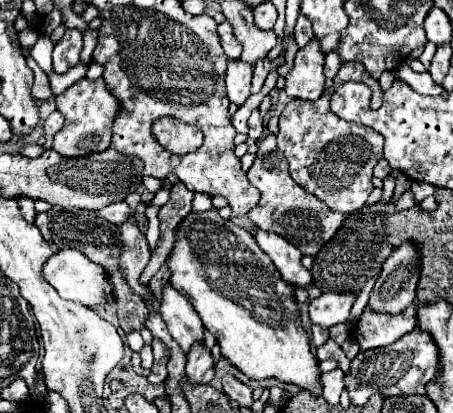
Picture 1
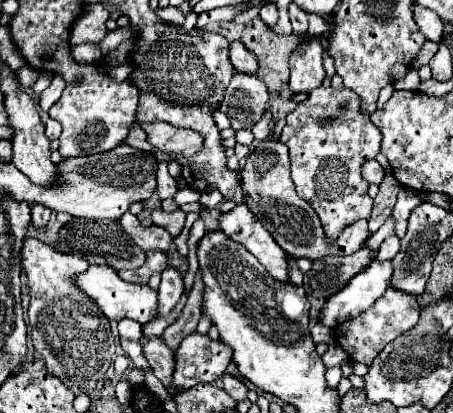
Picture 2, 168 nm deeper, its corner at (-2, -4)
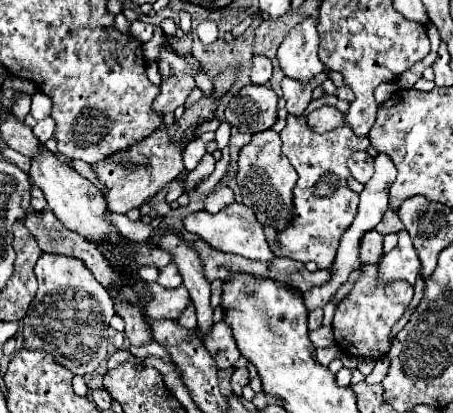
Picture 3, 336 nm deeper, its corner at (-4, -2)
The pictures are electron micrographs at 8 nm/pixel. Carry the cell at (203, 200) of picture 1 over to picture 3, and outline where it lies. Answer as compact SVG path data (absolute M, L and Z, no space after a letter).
M192 302L187 306L177 322L179 322L182 327L188 329L196 329L198 327L196 311Z

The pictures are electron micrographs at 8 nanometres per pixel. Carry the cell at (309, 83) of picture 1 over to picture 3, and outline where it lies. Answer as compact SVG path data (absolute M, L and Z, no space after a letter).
M314 18L302 20L288 32L278 48L278 62L288 78L300 82L310 82L324 70L324 64L318 58L318 34Z

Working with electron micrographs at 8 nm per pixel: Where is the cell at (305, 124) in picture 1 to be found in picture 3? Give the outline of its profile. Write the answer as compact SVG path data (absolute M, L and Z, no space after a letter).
M326 94L320 100L312 100L302 116L288 114L288 124L280 132L280 136L282 152L298 172L298 182L294 186L294 214L292 222L284 230L276 232L276 244L270 244L270 248L274 250L276 258L282 256L302 264L316 262L320 270L328 270L336 258L340 236L352 224L358 206L358 194L354 194L346 184L346 178L350 176L346 160L358 150L368 150L370 142L368 138L356 136L350 126L338 126L334 132L326 134L312 132L306 118L312 110L320 106L334 106L338 112L346 114L350 104L346 100Z

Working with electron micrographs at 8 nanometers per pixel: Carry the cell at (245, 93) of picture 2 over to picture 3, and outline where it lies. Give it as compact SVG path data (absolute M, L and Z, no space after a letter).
M248 84L226 108L226 120L246 134L270 130L278 120L276 102L278 96L268 86Z

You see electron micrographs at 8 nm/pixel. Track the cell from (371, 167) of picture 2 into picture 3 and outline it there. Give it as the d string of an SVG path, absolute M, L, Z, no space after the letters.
M354 152L348 160L348 168L350 168L350 174L360 182L360 184L366 184L372 174L374 174L374 166L372 166L372 156L368 152Z

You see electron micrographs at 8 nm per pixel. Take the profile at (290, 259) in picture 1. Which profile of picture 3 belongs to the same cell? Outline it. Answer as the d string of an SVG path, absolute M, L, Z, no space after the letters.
M230 204L226 208L222 208L218 214L210 214L206 210L202 212L194 212L194 214L188 214L184 218L184 228L198 236L200 240L204 240L210 248L214 250L220 250L220 252L232 252L232 254L240 254L244 258L250 258L250 260L260 260L260 262L270 262L274 258L272 250L268 248L266 244L266 238L264 238L264 230L262 230L262 224L256 220L256 216L252 214L252 210L244 204Z

